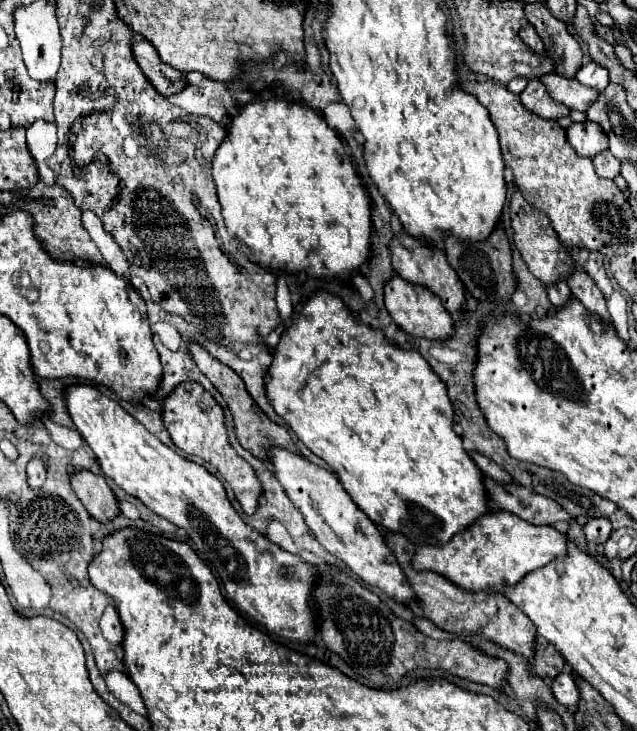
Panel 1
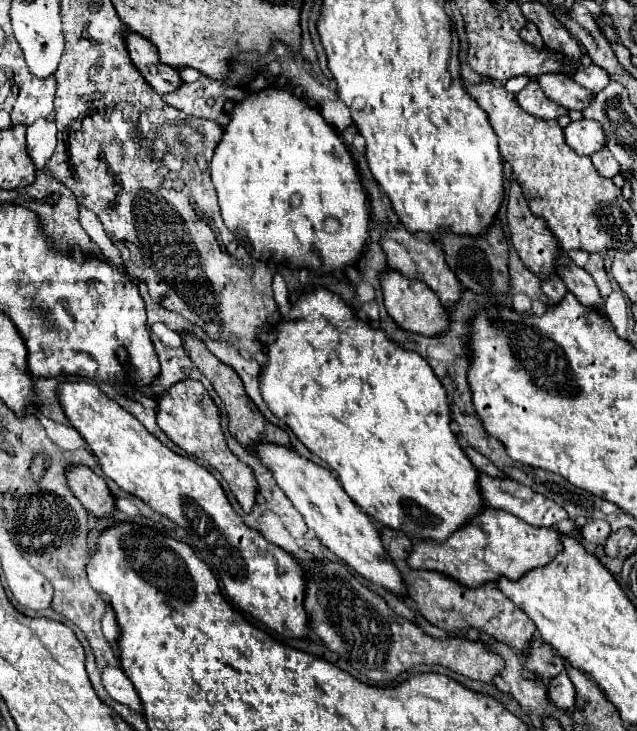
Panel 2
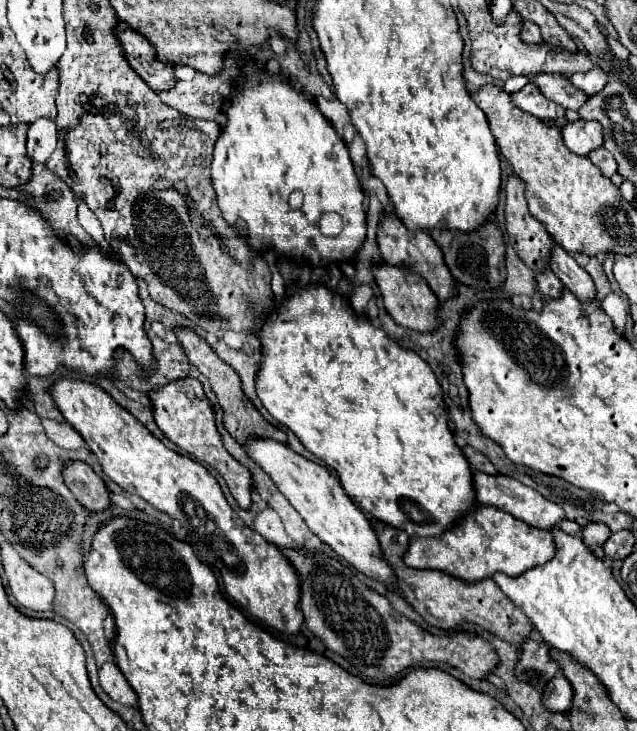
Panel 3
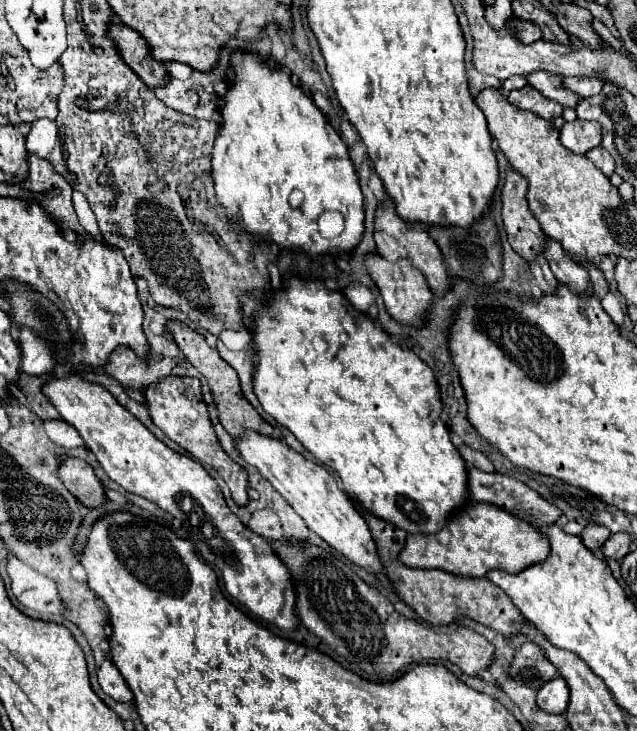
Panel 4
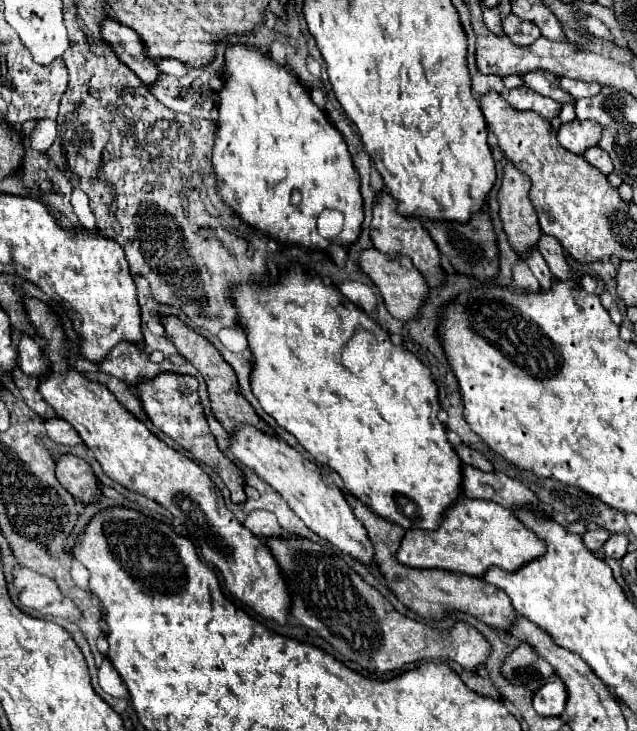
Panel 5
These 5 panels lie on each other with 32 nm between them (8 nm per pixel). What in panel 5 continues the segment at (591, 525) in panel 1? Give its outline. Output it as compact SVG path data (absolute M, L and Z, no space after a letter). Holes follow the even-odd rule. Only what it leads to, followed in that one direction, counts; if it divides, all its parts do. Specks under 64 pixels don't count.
M592 528L592 530L588 530L588 532L582 536L584 544L586 544L590 550L602 548L608 538L610 538L610 532L608 532L606 528Z

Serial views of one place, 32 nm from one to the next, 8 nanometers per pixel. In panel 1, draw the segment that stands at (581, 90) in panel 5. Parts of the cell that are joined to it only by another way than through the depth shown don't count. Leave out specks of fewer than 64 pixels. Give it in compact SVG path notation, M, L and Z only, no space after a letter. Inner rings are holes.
M586 62L578 72L576 72L576 80L588 88L594 88L598 92L602 92L610 80L608 80L608 70L598 66L596 62Z

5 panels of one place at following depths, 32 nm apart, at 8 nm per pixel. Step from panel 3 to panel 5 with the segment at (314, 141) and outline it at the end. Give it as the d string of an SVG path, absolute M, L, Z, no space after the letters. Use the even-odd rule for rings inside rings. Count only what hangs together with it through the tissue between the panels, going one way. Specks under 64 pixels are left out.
M234 44L234 46L228 46L226 54L224 54L224 62L226 62L226 72L228 72L228 78L224 82L224 88L220 88L218 92L218 132L216 132L216 144L214 144L214 152L212 152L212 164L214 164L214 172L216 172L216 178L218 178L218 190L220 190L220 196L224 198L224 202L236 212L240 214L240 218L250 224L252 228L258 228L262 230L266 236L270 238L276 238L276 240L282 240L282 242L294 242L294 244L300 244L304 248L314 248L314 250L324 250L328 244L340 244L340 246L350 246L352 242L356 242L356 236L360 234L362 230L362 220L364 220L364 212L362 212L362 196L360 196L360 178L358 178L358 172L354 170L352 166L352 158L350 158L350 152L348 152L348 146L342 138L342 134L332 126L332 122L328 120L326 112L320 110L308 90L294 78L294 74L290 74L284 66L280 66L278 62L274 62L270 58L270 54L262 54L258 48L254 46L246 46L246 44ZM324 210L335 210L344 214L344 230L342 230L338 236L333 239L326 239L318 234L316 230L316 218L318 214Z

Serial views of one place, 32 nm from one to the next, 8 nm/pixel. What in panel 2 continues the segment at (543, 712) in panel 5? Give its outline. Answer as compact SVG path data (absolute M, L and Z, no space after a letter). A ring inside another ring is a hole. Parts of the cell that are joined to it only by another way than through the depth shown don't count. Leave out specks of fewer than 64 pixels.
M560 672L560 676L556 676L550 684L548 684L548 700L550 704L554 704L556 708L562 710L572 710L574 708L574 686L568 680L568 674Z

